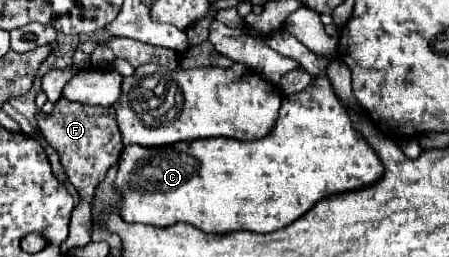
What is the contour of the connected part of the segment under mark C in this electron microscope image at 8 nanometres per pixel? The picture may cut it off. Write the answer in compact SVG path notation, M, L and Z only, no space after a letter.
M280 30L276 34L270 34L266 38L268 46L284 56L294 58L296 62L300 62L300 66L310 74L312 82L298 94L294 96L286 96L282 100L282 108L280 108L280 116L276 120L276 126L272 130L272 134L268 134L268 138L260 138L260 140L252 140L252 142L240 142L240 140L230 140L230 138L204 138L204 140L192 140L192 142L176 142L172 146L162 146L162 148L154 148L154 150L146 150L142 146L128 146L122 150L120 154L120 168L118 168L118 178L116 178L116 188L120 190L120 196L124 198L122 202L122 220L124 222L138 222L138 224L150 224L150 226L172 226L174 222L188 222L194 224L196 228L200 228L202 232L234 232L234 230L250 230L250 232L274 232L280 230L292 222L296 222L300 216L304 216L318 200L324 200L326 196L336 196L336 194L344 194L344 192L354 192L354 190L362 190L368 188L372 184L376 184L382 176L384 176L384 164L378 158L376 150L370 146L370 142L362 136L362 132L358 132L346 112L346 108L340 104L340 100L336 98L332 84L326 76L326 70L332 62L332 56L318 56L316 52L308 50L304 44L300 44L292 34L288 34L286 30Z

